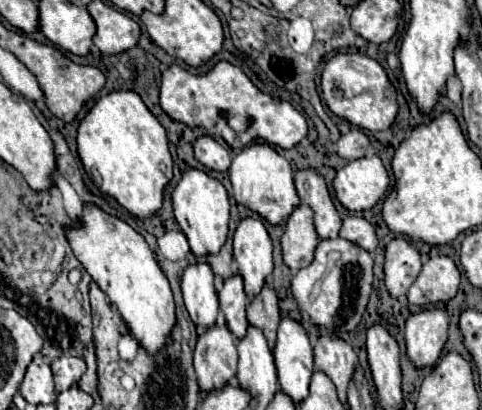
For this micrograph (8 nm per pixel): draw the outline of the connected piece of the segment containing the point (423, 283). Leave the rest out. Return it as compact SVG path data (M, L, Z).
M431 257L409 287L407 301L419 307L429 303L447 303L457 295L459 277L459 269L449 257Z

